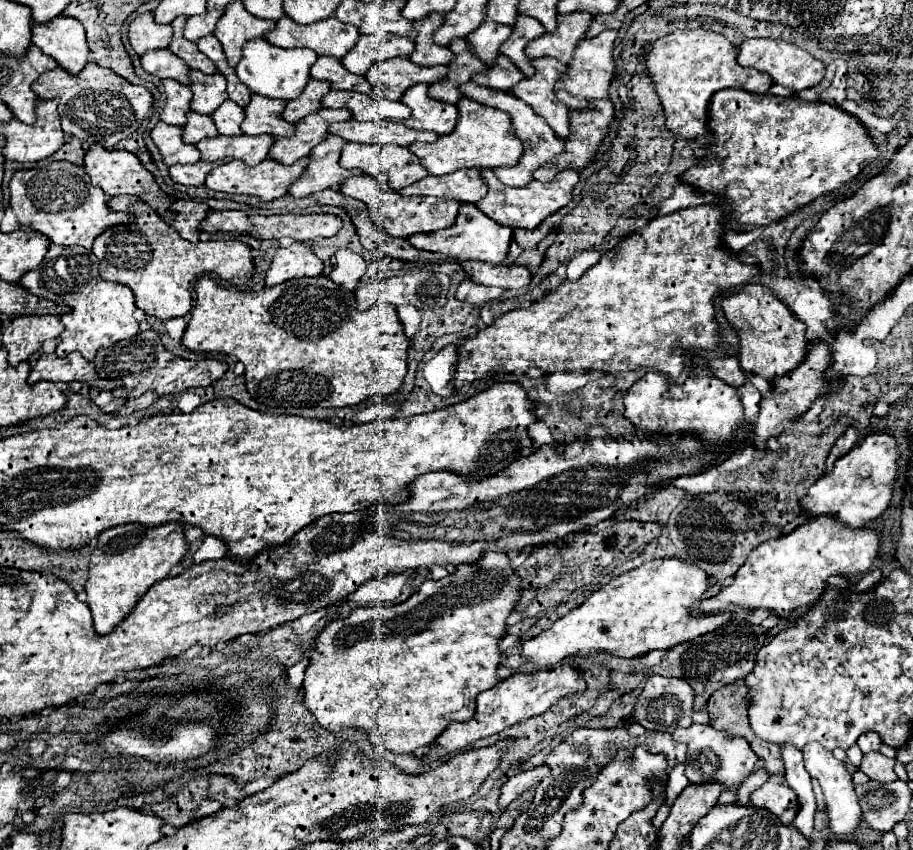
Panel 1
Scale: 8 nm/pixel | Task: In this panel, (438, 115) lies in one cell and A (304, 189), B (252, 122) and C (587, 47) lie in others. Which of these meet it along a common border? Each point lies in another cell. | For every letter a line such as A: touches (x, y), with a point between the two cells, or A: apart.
A: apart
B: apart
C: apart

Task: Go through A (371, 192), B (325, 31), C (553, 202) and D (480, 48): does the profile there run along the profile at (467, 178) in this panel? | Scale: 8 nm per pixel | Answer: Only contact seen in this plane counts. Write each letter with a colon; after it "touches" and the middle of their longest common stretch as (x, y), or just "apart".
A: touches (409, 196)
B: apart
C: touches (486, 186)
D: apart

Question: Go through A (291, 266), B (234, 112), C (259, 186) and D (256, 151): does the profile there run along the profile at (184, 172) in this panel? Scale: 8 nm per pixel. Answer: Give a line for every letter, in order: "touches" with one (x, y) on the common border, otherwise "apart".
A: apart
B: apart
C: touches (209, 173)
D: touches (210, 161)

